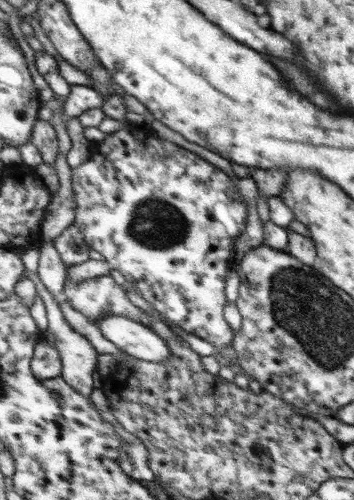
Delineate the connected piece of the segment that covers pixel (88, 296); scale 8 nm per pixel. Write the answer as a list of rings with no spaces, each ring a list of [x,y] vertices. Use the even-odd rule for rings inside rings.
[[[111,275],[81,282],[73,282],[68,276],[66,293],[73,307],[83,312],[93,323],[107,317],[109,312],[115,312],[115,315],[122,315],[151,327],[151,318],[129,298],[127,290],[117,284],[117,280]]]

